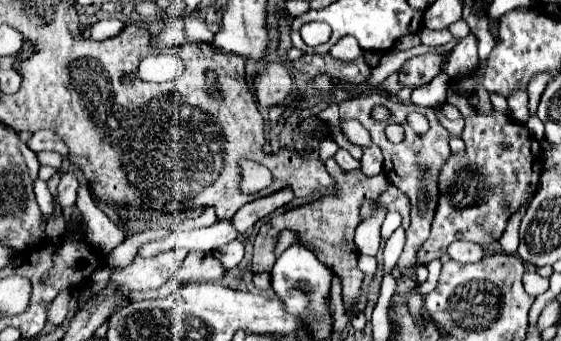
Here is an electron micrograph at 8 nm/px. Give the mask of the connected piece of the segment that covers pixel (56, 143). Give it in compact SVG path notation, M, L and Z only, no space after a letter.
M38 131L38 133L34 133L32 137L30 137L30 141L28 141L28 147L32 149L32 151L58 151L60 155L68 155L68 149L66 149L66 145L64 145L64 141L58 137L58 135L54 135L54 133L46 133L46 131Z

